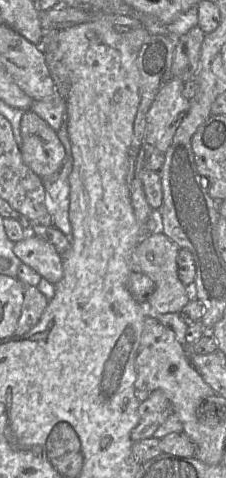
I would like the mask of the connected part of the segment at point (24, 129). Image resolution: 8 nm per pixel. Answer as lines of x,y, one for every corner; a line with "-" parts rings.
32,110
24,111
20,122
22,144
20,152
24,163
41,179
57,173
65,159
65,149
59,140
56,131
45,120

